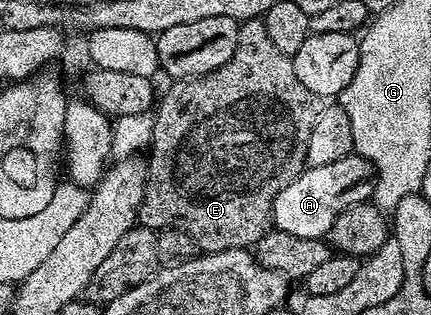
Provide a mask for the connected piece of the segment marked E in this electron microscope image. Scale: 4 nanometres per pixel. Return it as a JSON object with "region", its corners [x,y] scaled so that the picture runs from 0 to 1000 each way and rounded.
{"region":[[[608,60],[557,76],[550,162],[541,162],[531,200],[473,244],[399,254],[394,267],[355,359],[350,498],[339,502],[341,590],[320,711],[362,733],[420,733],[452,765],[455,794],[476,803],[582,790],[631,724],[629,660],[643,619],[652,619],[712,524],[717,429],[752,324],[689,251],[682,190],[643,162]]]}

